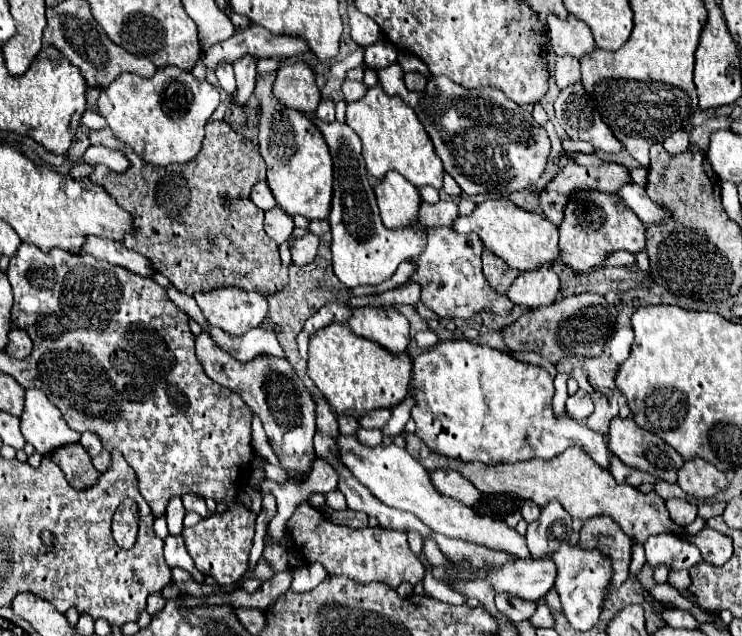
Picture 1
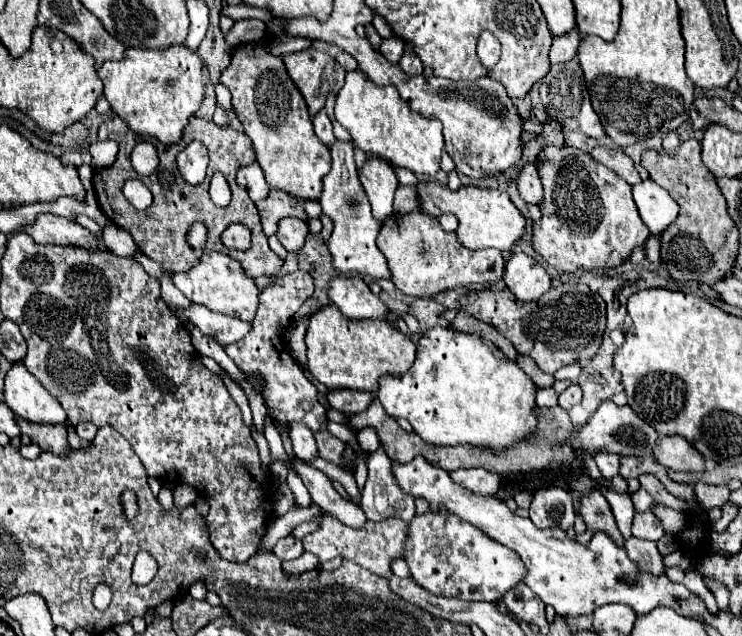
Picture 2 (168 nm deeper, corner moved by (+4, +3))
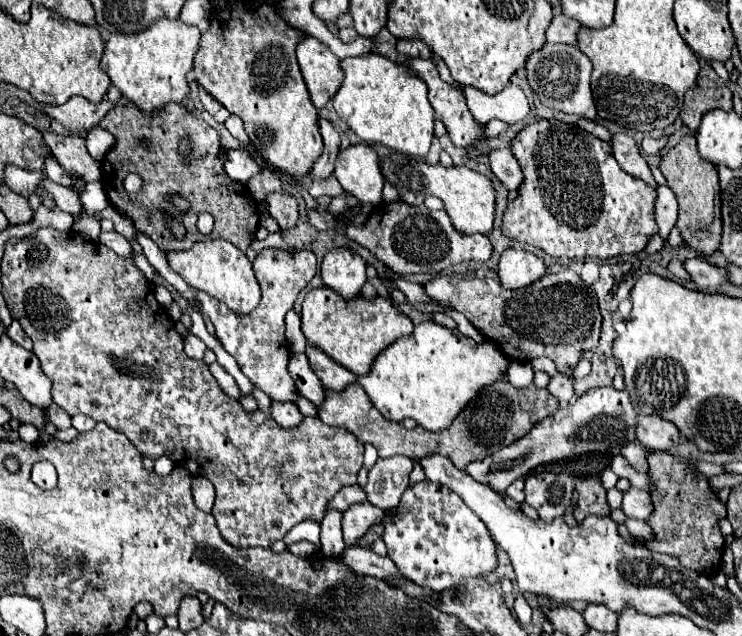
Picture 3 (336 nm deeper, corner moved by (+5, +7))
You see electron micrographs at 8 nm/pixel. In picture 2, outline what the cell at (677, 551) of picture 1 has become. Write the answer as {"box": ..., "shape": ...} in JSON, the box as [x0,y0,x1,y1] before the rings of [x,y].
{"box":[632,512,664,542],"shape":[[[636,512],[634,522],[632,522],[632,534],[636,538],[658,542],[664,536],[664,528],[652,512]]]}

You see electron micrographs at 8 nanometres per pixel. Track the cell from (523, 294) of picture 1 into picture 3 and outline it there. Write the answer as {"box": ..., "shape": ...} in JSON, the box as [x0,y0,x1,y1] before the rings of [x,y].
{"box":[497,248,547,290],"shape":[[[523,248],[505,250],[501,254],[499,270],[497,270],[501,284],[507,290],[525,288],[525,286],[537,282],[545,272],[547,272],[547,268],[545,268],[543,260]]]}

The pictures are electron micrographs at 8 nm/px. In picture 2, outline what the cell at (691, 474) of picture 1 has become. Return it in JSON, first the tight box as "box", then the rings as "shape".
{"box":[654,436,706,472],"shape":[[[660,436],[654,446],[654,456],[662,466],[672,470],[690,472],[706,468],[704,458],[682,436]]]}

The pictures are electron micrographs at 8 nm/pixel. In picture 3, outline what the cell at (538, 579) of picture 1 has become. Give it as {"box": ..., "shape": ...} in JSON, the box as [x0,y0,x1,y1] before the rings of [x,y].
{"box":[383,480,497,592],"shape":[[[429,480],[407,488],[401,504],[385,514],[383,542],[407,580],[435,592],[457,588],[469,578],[483,578],[497,570],[497,548],[487,526],[455,492]]]}

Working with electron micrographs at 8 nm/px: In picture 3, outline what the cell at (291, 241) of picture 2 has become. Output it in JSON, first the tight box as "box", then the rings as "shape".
{"box":[267,192,299,230],"shape":[[[275,192],[275,194],[269,194],[267,202],[269,202],[269,212],[277,220],[281,230],[289,230],[295,226],[299,218],[295,196],[291,196],[289,192]]]}

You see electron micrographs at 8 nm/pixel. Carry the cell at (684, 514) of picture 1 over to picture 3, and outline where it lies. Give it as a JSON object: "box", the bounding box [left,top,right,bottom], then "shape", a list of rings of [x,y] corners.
{"box":[621,444,649,474],"shape":[[[627,444],[623,450],[621,450],[621,454],[629,460],[629,464],[633,466],[633,468],[637,468],[637,472],[641,472],[641,474],[647,474],[649,472],[649,466],[647,466],[647,448],[645,446],[641,446],[641,444]]]}

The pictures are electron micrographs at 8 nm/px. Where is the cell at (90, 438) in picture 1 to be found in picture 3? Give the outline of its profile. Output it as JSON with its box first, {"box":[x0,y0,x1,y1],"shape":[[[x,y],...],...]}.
{"box":[73,416,95,432],"shape":[[[73,416],[73,428],[77,430],[77,432],[89,432],[89,430],[93,430],[93,426],[95,426],[95,420],[93,418],[89,418],[89,416]]]}

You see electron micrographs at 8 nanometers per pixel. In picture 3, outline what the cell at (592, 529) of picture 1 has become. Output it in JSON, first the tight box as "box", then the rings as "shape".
{"box":[573,478,611,522],"shape":[[[581,478],[577,480],[575,490],[579,494],[577,510],[573,512],[577,522],[587,516],[611,516],[611,508],[605,500],[605,488],[599,478]]]}

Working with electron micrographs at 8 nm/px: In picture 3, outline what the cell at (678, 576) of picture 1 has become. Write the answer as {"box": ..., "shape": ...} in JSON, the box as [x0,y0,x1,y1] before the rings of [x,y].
{"box":[625,518,655,542],"shape":[[[627,518],[627,524],[625,524],[625,526],[627,526],[627,530],[629,530],[633,536],[637,536],[637,538],[643,540],[643,542],[651,542],[651,540],[655,538],[651,526],[645,524],[645,522],[639,522],[639,520],[631,520],[631,518]]]}

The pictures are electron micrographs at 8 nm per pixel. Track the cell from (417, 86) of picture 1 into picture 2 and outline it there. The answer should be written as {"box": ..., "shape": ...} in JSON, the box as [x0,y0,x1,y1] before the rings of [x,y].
{"box":[400,52,422,76],"shape":[[[404,52],[404,56],[400,58],[400,68],[406,72],[406,74],[410,74],[410,76],[418,76],[418,74],[422,74],[422,62],[418,60],[418,56],[414,54],[414,52]]]}

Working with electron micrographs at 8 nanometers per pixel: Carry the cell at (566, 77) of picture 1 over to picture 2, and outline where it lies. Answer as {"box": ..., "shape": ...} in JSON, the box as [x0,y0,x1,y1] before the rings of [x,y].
{"box":[550,28,580,64],"shape":[[[578,28],[570,30],[568,34],[554,36],[552,48],[550,48],[550,62],[552,64],[560,64],[560,62],[572,60],[578,54],[578,44],[580,44]]]}

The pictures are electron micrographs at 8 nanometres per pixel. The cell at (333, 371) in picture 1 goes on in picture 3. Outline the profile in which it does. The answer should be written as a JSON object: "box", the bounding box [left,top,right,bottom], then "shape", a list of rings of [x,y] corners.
{"box":[301,286,413,376],"shape":[[[323,286],[311,290],[305,296],[301,312],[301,332],[305,334],[309,344],[321,348],[343,368],[351,370],[355,376],[365,376],[369,374],[369,368],[373,366],[373,360],[381,350],[393,344],[393,340],[413,334],[413,322],[405,314],[401,314],[389,298],[377,296],[375,300],[357,298],[347,302],[337,292]]]}

